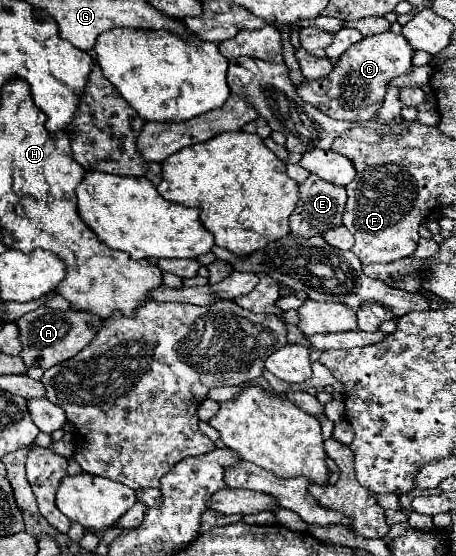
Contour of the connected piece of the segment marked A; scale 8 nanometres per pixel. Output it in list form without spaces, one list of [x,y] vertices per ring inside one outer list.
[[[38,308],[28,314],[24,314],[20,320],[16,320],[16,326],[20,330],[20,342],[22,342],[22,352],[20,358],[24,360],[26,368],[42,368],[48,370],[72,356],[76,356],[84,346],[90,344],[94,338],[94,330],[86,326],[86,322],[98,322],[92,314],[88,312],[76,312],[76,310],[52,310],[52,308]]]

